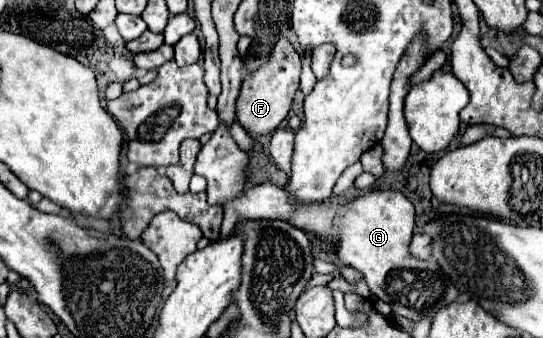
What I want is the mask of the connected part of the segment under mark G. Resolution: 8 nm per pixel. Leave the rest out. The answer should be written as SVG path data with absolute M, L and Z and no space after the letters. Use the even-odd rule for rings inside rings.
M265 181L261 185L249 187L237 201L227 205L221 233L217 241L229 237L237 219L281 219L299 227L303 231L325 237L331 243L331 231L335 233L335 255L341 265L357 269L369 287L369 291L393 305L393 313L407 319L421 319L435 313L437 309L449 305L457 299L457 289L441 277L441 269L433 259L417 261L409 255L409 241L413 231L415 209L411 201L395 189L373 189L365 195L355 197L343 205L325 205L325 203L293 203L285 189ZM429 271L429 273L423 273ZM399 293L399 297L391 297ZM403 295L403 297L401 297Z

